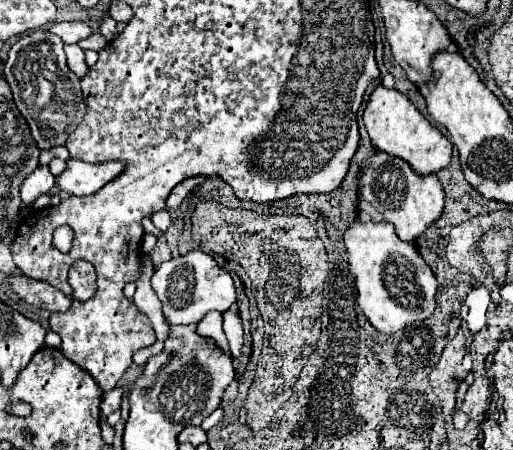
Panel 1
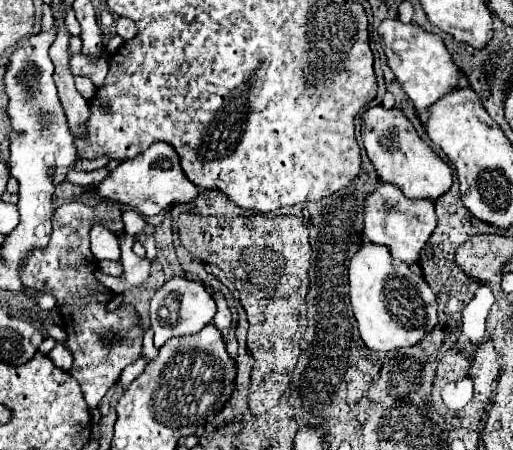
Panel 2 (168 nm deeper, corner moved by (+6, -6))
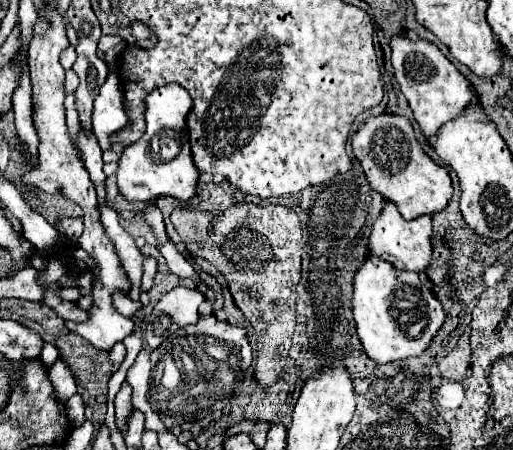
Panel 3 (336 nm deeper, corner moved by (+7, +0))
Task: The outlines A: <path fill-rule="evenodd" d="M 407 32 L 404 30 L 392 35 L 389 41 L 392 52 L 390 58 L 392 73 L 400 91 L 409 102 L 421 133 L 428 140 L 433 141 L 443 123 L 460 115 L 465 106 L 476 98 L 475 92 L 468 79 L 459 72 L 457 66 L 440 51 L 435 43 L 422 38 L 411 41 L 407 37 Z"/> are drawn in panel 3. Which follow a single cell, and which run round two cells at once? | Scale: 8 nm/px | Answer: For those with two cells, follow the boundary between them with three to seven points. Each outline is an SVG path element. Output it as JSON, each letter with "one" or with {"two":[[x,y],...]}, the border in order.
{"A":"one"}

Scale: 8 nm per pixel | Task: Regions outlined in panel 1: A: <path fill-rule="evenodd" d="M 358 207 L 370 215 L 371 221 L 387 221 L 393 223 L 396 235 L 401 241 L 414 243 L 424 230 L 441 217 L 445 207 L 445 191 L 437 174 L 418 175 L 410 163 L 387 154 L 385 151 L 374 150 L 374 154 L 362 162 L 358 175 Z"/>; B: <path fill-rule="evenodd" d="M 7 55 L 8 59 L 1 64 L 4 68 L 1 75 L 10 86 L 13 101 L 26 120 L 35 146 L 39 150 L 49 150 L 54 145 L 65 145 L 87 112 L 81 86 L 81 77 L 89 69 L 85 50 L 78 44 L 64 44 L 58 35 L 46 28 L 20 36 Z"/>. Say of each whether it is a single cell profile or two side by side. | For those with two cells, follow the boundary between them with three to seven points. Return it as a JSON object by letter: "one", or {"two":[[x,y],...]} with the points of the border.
{"A":"one","B":{"two":[[65,44],[63,51],[66,63],[80,78]]}}

